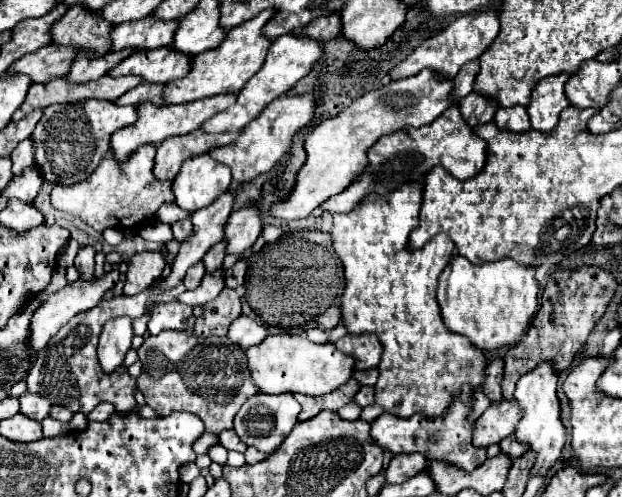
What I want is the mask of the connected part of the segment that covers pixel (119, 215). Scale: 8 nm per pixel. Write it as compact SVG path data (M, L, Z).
M154 145L140 147L130 157L130 161L124 163L118 163L116 159L112 159L112 153L108 153L98 165L98 169L82 183L76 183L74 187L56 185L50 193L52 205L58 211L78 217L98 233L102 233L108 227L134 229L140 223L150 221L160 205L170 203L174 199L170 183L158 183L152 175L152 167L154 167Z

